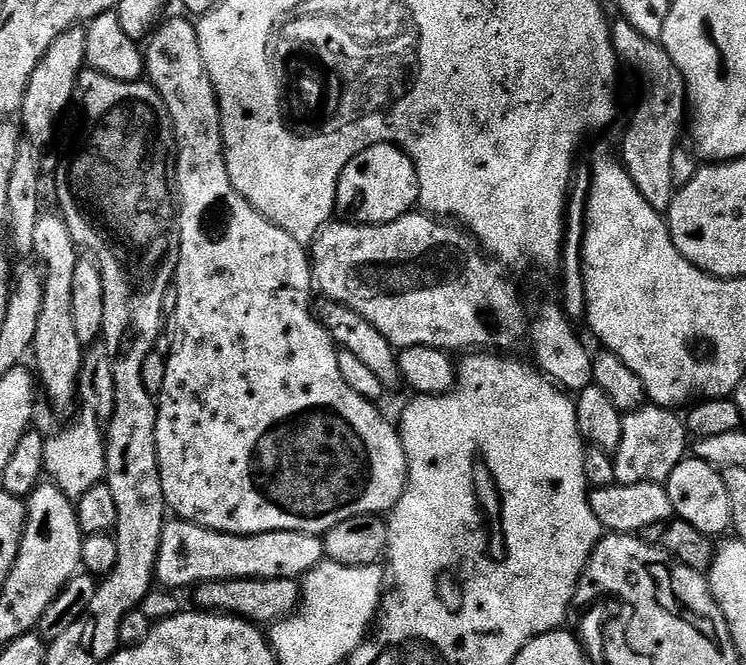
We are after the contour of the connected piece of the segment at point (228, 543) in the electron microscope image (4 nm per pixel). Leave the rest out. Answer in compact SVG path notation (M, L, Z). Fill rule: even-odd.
M172 518L165 523L162 530L156 579L168 590L191 589L193 586L205 584L208 580L286 578L299 581L310 570L323 564L325 559L323 539L315 532L278 530L253 536L231 536L191 524L189 520Z

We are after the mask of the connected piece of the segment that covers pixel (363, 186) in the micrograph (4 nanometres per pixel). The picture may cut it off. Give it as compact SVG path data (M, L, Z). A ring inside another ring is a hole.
M371 144L362 154L358 154L342 170L342 178L338 182L336 207L341 213L345 212L349 221L358 224L385 224L407 216L417 207L420 199L420 175L411 156L399 148L397 144Z

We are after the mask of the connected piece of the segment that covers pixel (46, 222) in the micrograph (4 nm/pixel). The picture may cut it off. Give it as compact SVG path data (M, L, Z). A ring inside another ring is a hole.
M45 211L34 226L34 256L44 263L44 298L42 314L38 320L38 334L32 343L32 352L36 356L36 368L42 392L52 399L52 408L56 412L68 412L76 404L80 392L80 371L84 366L86 345L78 338L78 329L74 327L74 272L78 270L81 253L76 239L68 229L63 215Z

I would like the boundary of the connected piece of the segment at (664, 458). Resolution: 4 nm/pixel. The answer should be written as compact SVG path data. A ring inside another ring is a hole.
M645 406L635 408L624 416L622 442L616 447L616 478L622 484L637 484L646 480L667 482L678 466L686 458L690 448L690 433L685 421L676 417L671 408ZM689 440L689 444L688 444Z

